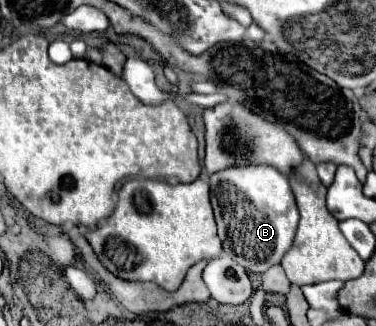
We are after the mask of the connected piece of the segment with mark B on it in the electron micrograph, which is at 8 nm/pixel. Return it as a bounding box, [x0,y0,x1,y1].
[210,166,298,272]

